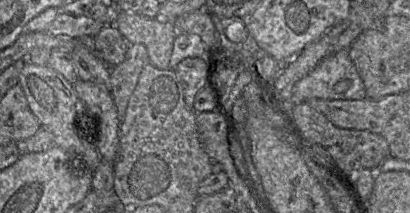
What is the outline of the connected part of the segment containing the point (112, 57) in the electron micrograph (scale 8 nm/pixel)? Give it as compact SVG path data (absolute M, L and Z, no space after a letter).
M114 25L104 26L92 39L94 54L109 67L124 61L129 43Z

